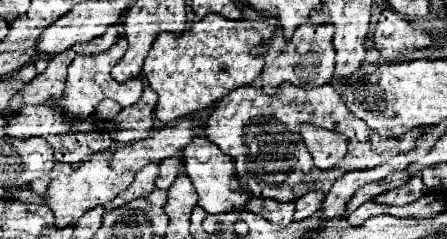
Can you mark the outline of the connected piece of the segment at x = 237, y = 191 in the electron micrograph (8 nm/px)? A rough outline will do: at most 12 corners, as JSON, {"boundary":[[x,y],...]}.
{"boundary":[[204,135],[184,149],[206,213],[242,209],[252,195],[236,163]]}

